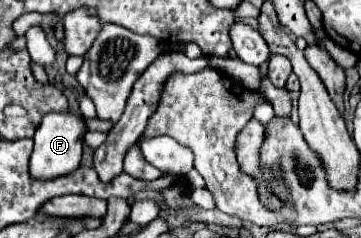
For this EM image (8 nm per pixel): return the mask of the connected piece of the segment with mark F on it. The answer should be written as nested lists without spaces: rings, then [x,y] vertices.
[[[47,113],[41,121],[41,125],[35,131],[35,149],[29,159],[29,173],[37,181],[49,181],[55,177],[69,175],[79,169],[81,163],[81,149],[83,149],[83,135],[85,135],[85,123],[77,115],[71,113]]]

